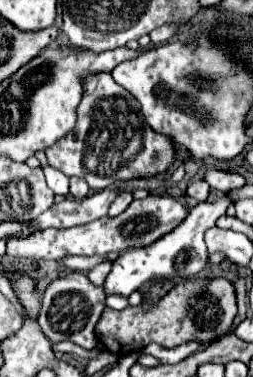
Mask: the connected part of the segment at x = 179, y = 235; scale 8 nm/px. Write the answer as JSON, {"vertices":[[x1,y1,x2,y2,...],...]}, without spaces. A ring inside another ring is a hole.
{"vertices":[[224,194,212,202,200,202,198,206,194,206,190,210,190,214,186,216,186,220,182,222,182,226,178,226,178,230,166,234,166,238,160,238,158,242,154,242,154,246,146,246,146,248,136,248,136,250,126,250,114,264,112,270,104,282,104,292,106,296,110,294,118,294,118,296,130,296,134,290,138,290,144,282,152,282,152,280,180,280,180,278,192,278,196,274,200,274,206,264,208,264,208,252,206,252,206,244,204,244,204,232,208,228,212,228,216,224,216,220,220,216,226,214,228,206,234,200]]}

